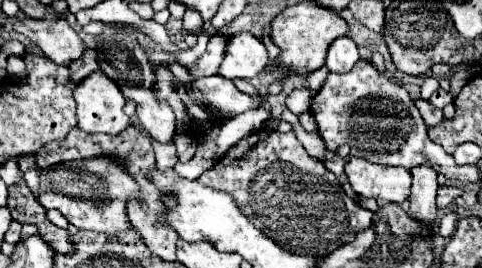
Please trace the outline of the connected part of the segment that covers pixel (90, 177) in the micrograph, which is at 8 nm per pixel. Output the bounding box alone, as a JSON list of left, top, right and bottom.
[39,156,141,238]

